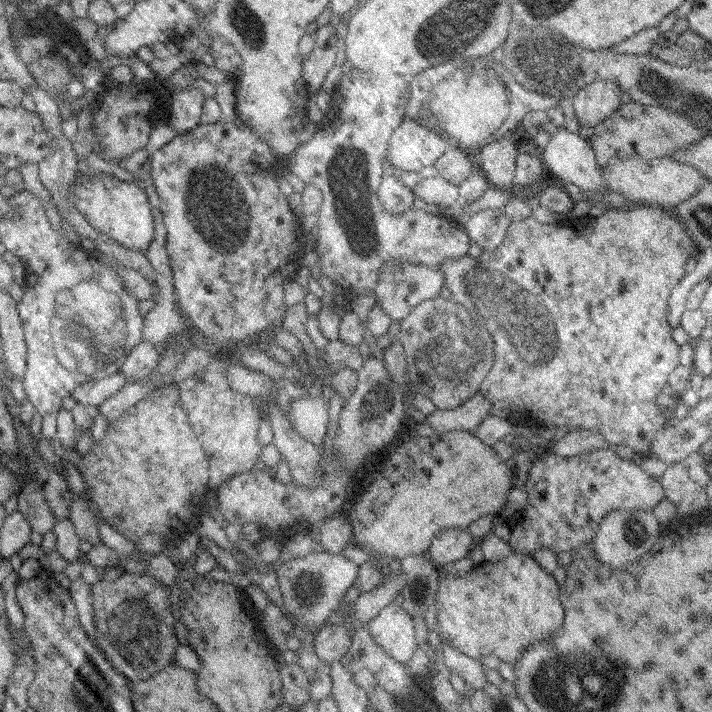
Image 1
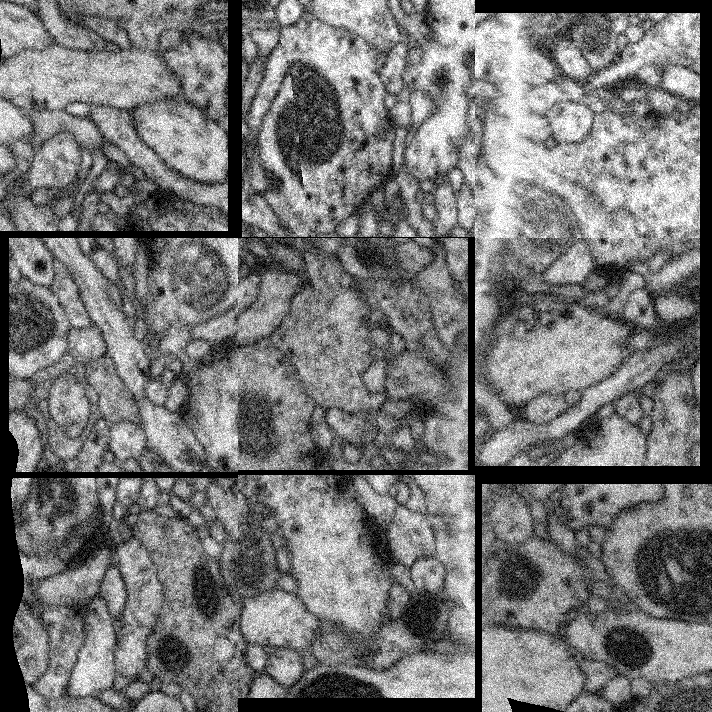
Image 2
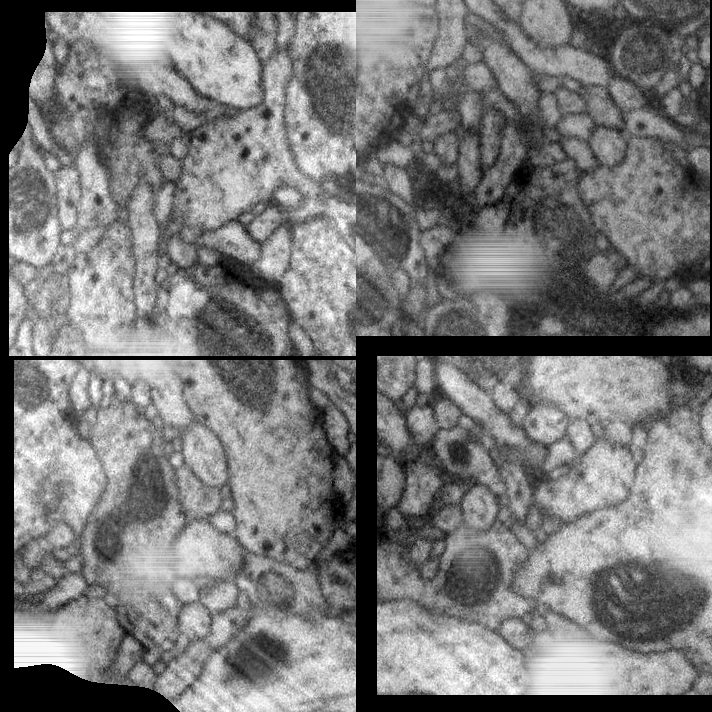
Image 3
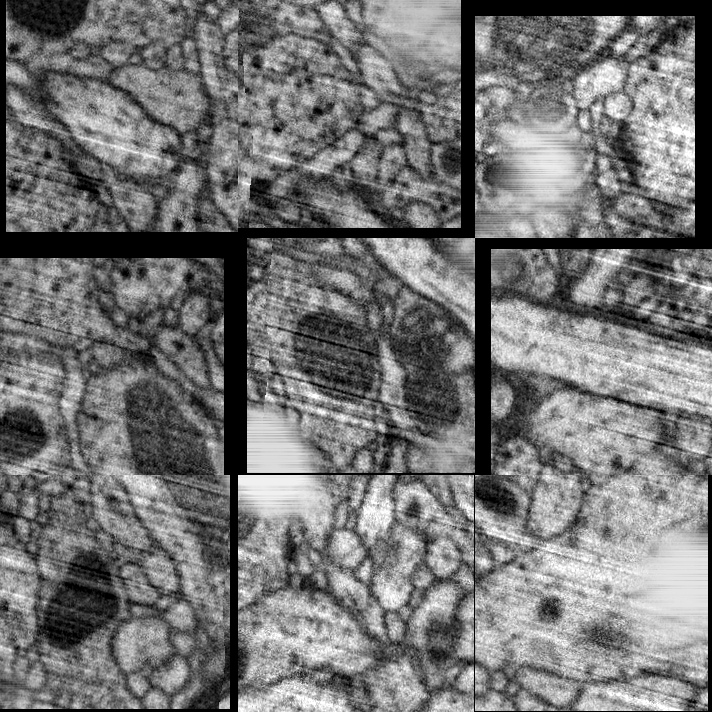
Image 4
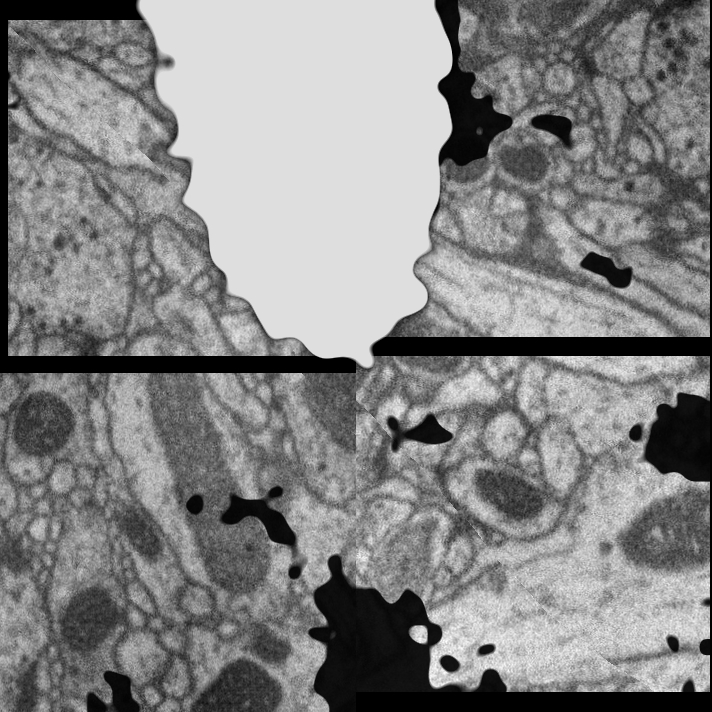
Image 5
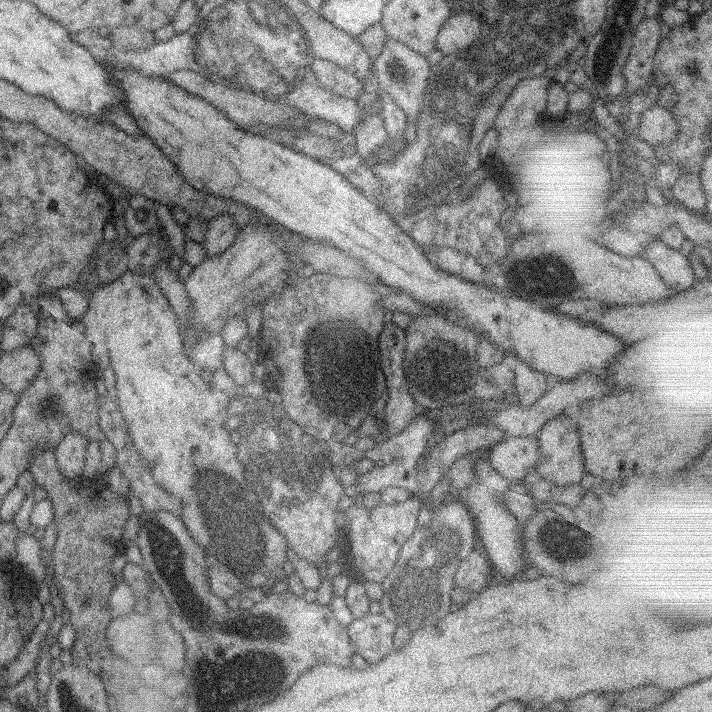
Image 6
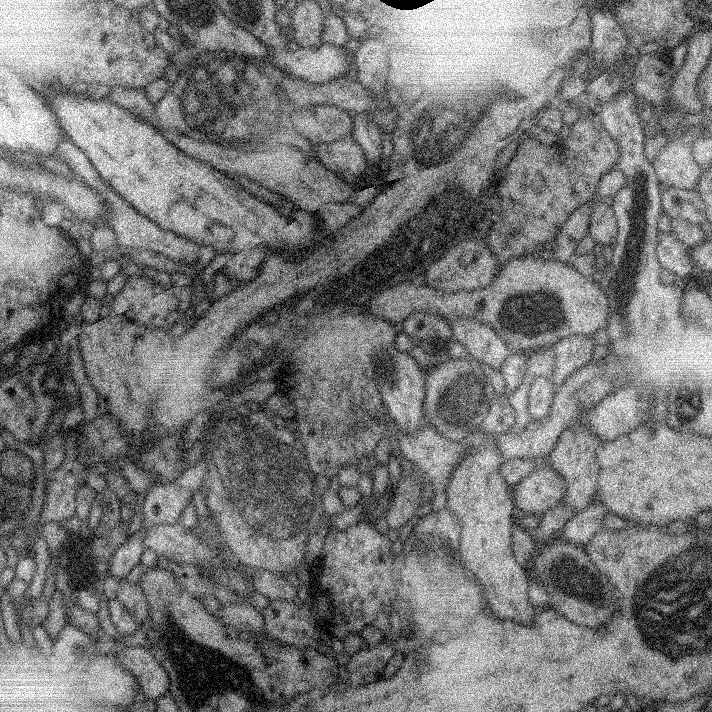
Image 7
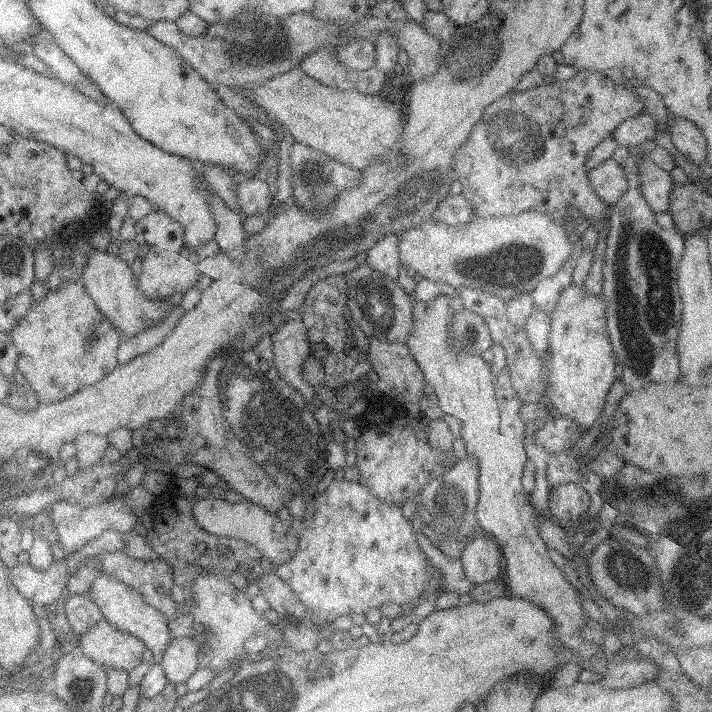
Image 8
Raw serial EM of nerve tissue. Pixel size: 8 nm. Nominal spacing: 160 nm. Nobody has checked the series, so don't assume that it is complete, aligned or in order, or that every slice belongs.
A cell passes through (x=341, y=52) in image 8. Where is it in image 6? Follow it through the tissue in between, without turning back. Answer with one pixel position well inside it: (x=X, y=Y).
(x=339, y=80)

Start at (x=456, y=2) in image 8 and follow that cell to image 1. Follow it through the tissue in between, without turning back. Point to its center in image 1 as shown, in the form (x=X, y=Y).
(x=412, y=148)

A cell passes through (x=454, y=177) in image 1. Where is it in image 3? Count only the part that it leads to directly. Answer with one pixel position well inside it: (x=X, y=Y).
(x=605, y=113)

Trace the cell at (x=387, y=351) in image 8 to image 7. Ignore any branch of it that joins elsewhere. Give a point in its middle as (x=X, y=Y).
(x=430, y=451)

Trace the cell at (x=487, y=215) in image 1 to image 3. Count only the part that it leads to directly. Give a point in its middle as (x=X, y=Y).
(x=609, y=146)

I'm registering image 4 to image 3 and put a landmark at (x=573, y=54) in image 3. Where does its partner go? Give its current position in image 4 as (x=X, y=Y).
(x=479, y=116)

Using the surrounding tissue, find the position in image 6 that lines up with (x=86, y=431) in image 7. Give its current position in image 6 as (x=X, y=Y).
(x=103, y=393)

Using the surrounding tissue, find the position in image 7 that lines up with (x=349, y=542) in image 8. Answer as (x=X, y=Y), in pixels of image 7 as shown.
(x=332, y=580)

